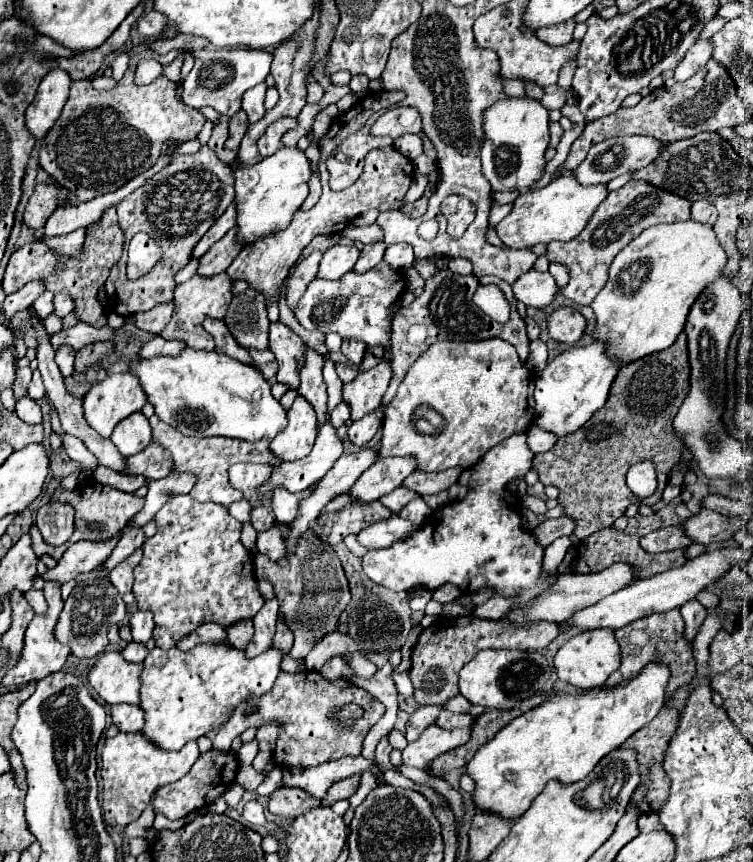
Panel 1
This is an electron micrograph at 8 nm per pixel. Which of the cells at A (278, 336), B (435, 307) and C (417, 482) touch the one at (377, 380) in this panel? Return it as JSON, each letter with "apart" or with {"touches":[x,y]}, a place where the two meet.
{"A":"apart","B":{"touches":[389,380]},"C":"apart"}

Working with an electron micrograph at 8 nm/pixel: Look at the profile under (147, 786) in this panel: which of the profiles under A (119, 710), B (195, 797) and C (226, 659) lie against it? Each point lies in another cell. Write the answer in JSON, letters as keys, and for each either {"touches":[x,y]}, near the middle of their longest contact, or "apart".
{"A":{"touches":[130,731]},"B":{"touches":[180,777]},"C":{"touches":[163,747]}}

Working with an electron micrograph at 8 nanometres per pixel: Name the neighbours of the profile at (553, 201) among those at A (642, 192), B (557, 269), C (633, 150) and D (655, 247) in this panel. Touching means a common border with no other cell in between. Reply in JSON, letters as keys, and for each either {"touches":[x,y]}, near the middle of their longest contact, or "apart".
{"A":{"touches":[585,226]},"B":"apart","C":{"touches":[587,185]},"D":"apart"}

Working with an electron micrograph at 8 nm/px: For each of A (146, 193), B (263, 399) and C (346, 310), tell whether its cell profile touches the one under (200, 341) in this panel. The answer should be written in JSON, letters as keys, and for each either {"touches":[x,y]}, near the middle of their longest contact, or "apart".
{"A":{"touches":[173,291]},"B":{"touches":[200,349]},"C":"apart"}

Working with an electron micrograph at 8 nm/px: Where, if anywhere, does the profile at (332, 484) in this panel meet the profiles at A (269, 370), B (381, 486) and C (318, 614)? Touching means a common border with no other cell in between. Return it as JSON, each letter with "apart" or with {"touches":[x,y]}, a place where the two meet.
{"A":"apart","B":{"touches":[362,473]},"C":{"touches":[300,534]}}

